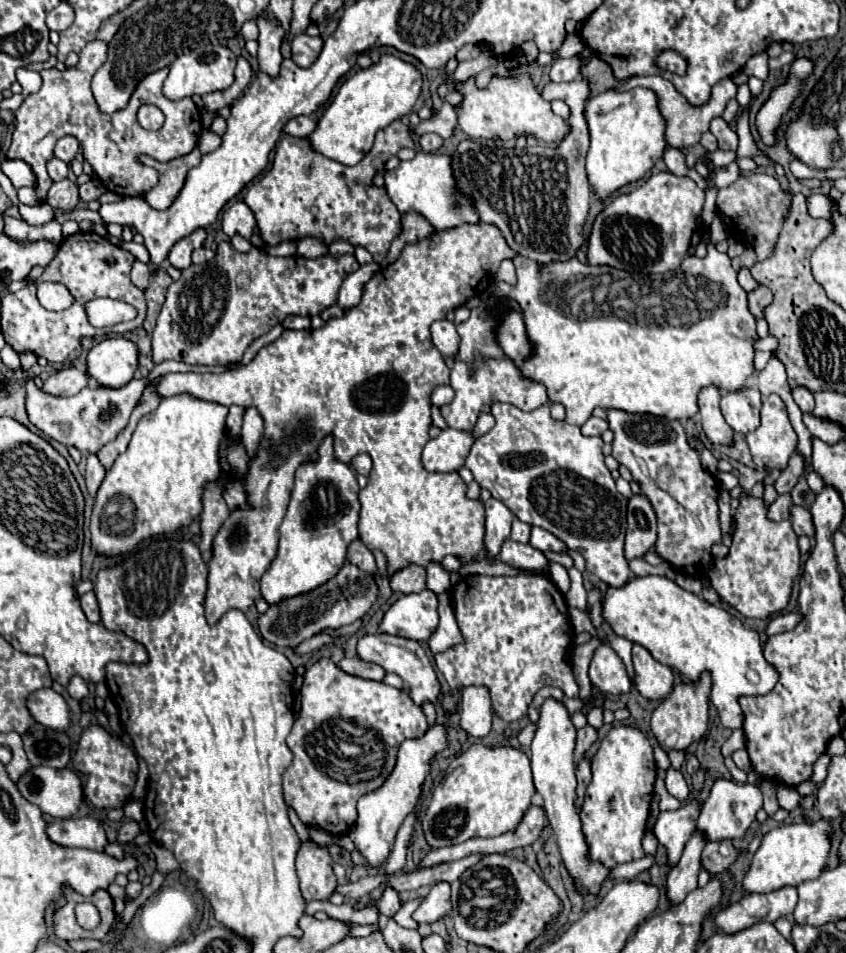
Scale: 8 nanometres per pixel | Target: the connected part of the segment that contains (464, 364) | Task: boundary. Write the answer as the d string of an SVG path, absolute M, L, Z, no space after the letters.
M505 298L495 304L481 304L471 310L471 318L457 326L457 334L461 336L459 354L453 360L451 368L451 388L455 390L455 398L451 404L441 408L441 416L455 430L473 430L481 412L491 412L493 402L515 404L517 408L531 410L543 404L549 404L547 388L535 380L529 380L521 374L521 370L505 356L503 348L497 342L497 328L503 322L505 308L511 308L521 314L521 308L515 300Z

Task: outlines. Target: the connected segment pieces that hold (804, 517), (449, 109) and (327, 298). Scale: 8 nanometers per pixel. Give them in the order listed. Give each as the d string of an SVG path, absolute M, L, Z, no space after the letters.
M793 506L791 508L791 522L793 522L793 530L797 536L815 536L815 528L813 528L813 520L811 520L811 512L801 508L801 506Z
M443 102L439 114L435 118L431 118L431 120L421 122L419 126L415 126L413 132L419 134L419 136L427 134L427 132L435 132L441 138L451 138L455 126L457 126L457 112L455 112L455 108L449 102Z
M221 242L217 246L215 260L199 266L191 264L181 272L181 278L167 288L167 298L157 316L157 326L153 332L153 362L159 364L163 360L174 360L188 365L206 362L209 366L227 366L231 362L239 362L245 348L253 340L267 334L287 316L317 316L327 306L335 304L343 278L357 268L359 262L353 254L325 254L319 258L303 258L295 254L287 258L275 258L255 246L247 254L241 254L229 242Z

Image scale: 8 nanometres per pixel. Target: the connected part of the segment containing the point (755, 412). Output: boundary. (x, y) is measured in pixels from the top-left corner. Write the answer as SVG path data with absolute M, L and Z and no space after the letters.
M747 388L743 392L723 392L721 412L725 422L739 434L747 434L759 426L761 400L757 388Z

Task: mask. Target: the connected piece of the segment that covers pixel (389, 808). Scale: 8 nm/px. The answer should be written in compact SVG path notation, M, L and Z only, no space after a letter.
M433 726L429 728L421 738L415 740L405 740L399 748L399 756L397 756L397 766L391 772L391 776L373 792L363 794L359 798L359 818L353 826L353 830L349 832L355 850L363 856L365 866L367 868L379 868L395 842L395 834L403 822L403 818L417 806L419 802L419 794L421 794L421 784L425 782L427 774L429 774L429 760L441 752L445 748L445 734L447 734L447 726Z

